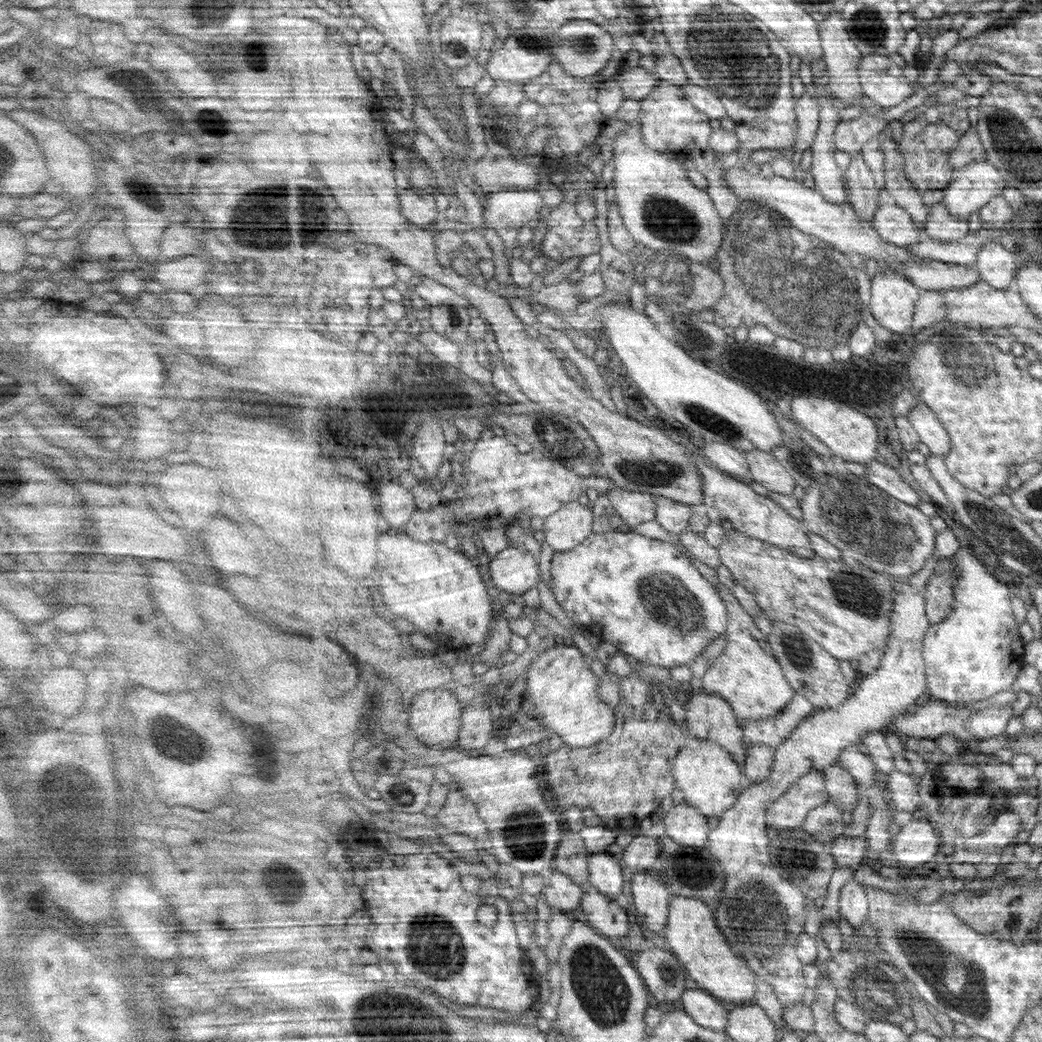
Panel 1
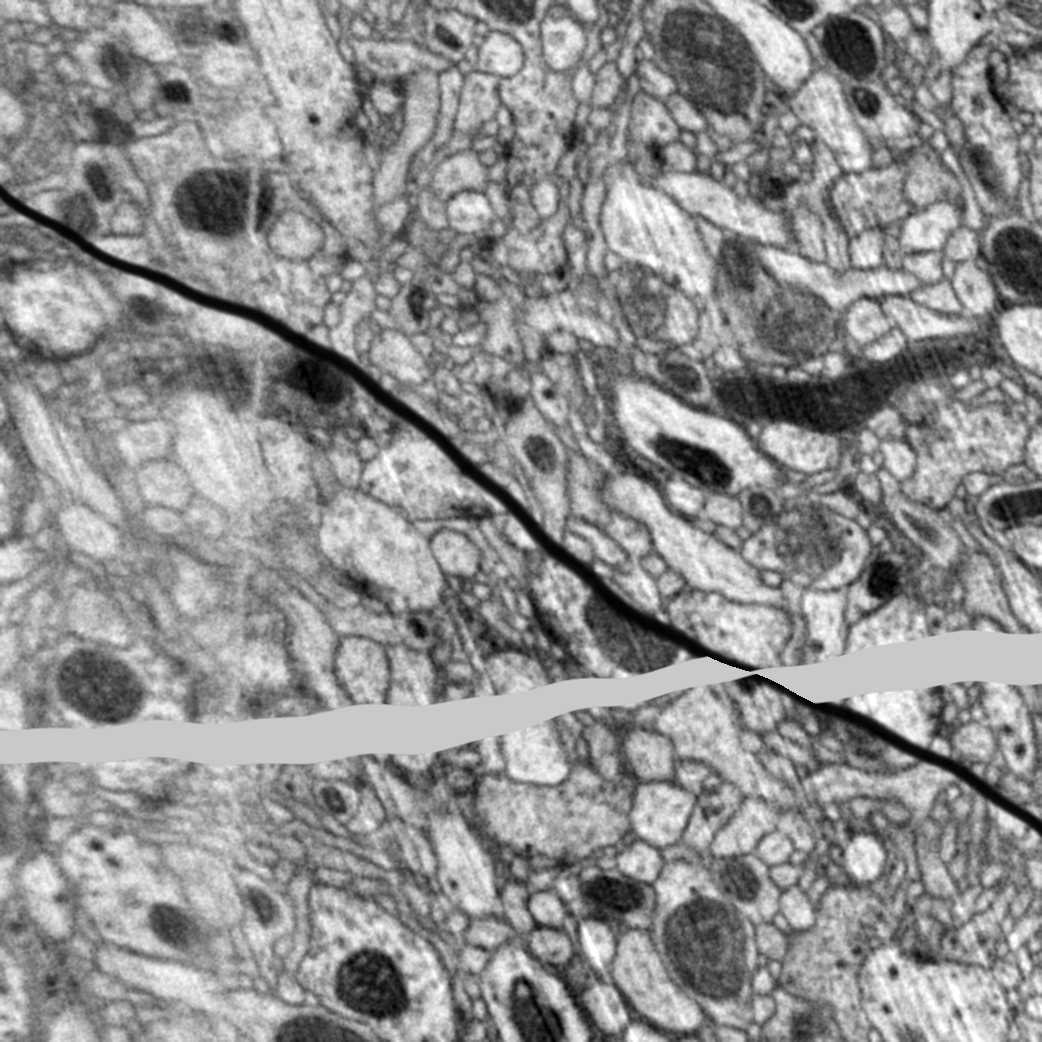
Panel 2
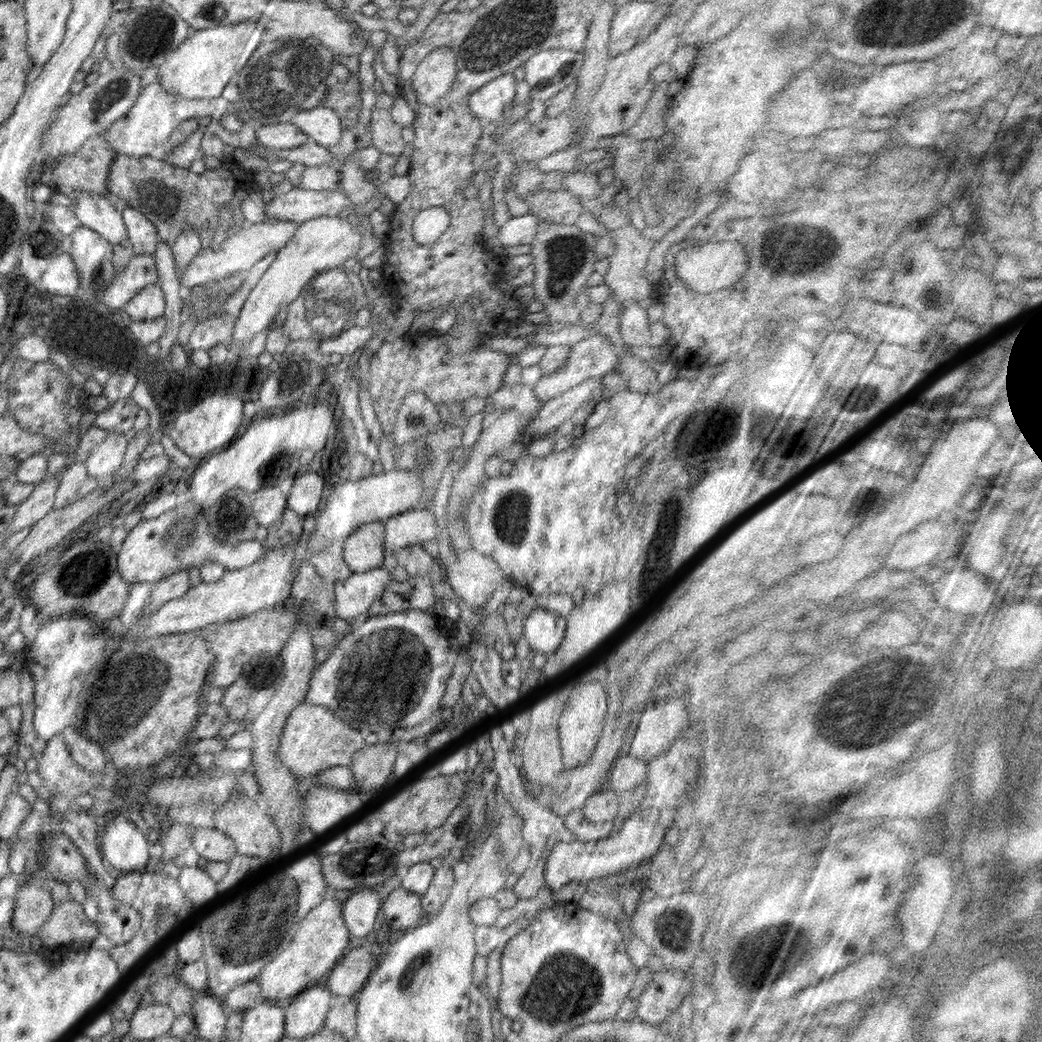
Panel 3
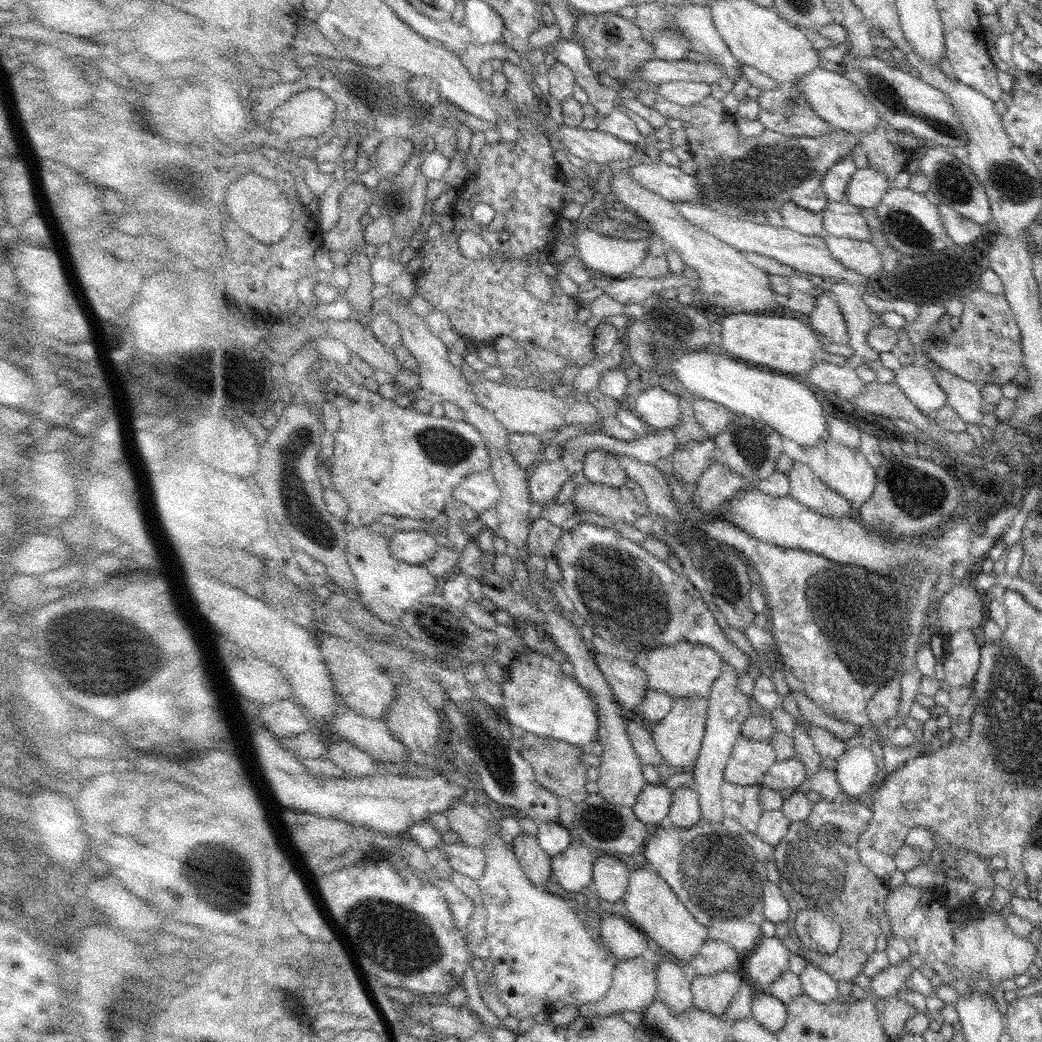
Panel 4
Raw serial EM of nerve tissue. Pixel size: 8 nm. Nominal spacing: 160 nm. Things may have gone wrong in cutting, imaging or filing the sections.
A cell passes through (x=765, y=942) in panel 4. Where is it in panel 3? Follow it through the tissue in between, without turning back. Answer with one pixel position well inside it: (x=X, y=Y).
(x=208, y=1013)

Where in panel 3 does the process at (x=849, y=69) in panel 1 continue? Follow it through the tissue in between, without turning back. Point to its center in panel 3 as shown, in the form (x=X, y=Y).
(x=156, y=112)

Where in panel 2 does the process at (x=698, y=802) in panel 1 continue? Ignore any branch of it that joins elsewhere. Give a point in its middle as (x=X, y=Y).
(x=660, y=812)

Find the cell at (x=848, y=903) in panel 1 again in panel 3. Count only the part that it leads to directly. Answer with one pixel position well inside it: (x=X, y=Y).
(x=196, y=887)

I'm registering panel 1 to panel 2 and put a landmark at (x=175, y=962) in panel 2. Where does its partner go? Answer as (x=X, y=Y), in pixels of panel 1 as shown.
(x=265, y=959)

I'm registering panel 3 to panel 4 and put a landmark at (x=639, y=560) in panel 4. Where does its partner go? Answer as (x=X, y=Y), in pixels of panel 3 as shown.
(x=357, y=644)

